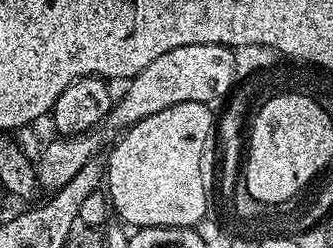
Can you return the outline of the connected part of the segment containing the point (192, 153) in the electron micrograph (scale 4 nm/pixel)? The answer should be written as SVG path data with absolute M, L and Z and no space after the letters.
M181 103L160 109L160 113L152 113L152 117L144 117L139 123L125 132L109 148L110 164L107 162L104 167L104 183L108 190L108 199L112 204L112 211L115 216L119 215L126 223L131 223L131 228L139 227L194 227L207 218L206 211L206 158L213 156L216 151L216 115L212 112L211 104L208 103Z

